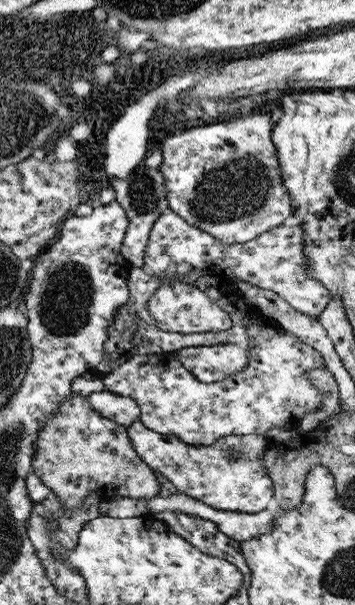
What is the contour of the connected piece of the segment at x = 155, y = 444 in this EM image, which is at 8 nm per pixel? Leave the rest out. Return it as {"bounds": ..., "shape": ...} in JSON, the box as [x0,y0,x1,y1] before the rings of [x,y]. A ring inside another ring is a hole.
{"bounds":[129,421,274,513],"shape":[[[140,421],[131,424],[129,427],[129,437],[131,444],[134,445],[135,452],[138,453],[139,456],[142,457],[143,460],[146,461],[147,464],[150,465],[151,468],[155,469],[155,472],[159,471],[162,476],[165,476],[167,480],[175,486],[179,493],[186,494],[187,496],[192,496],[197,500],[203,502],[203,504],[208,504],[209,506],[221,509],[221,510],[228,510],[233,512],[244,512],[244,513],[256,513],[265,510],[267,506],[269,506],[269,502],[271,502],[271,498],[274,496],[274,483],[273,478],[269,475],[262,463],[262,456],[266,448],[267,437],[263,435],[229,435],[229,436],[221,436],[218,438],[213,444],[208,445],[194,445],[194,444],[187,444],[186,441],[183,441],[180,437],[171,435],[171,434],[162,434],[154,432],[153,429],[147,428],[147,426],[143,425]],[[232,452],[238,452],[236,457],[232,457]]]}

